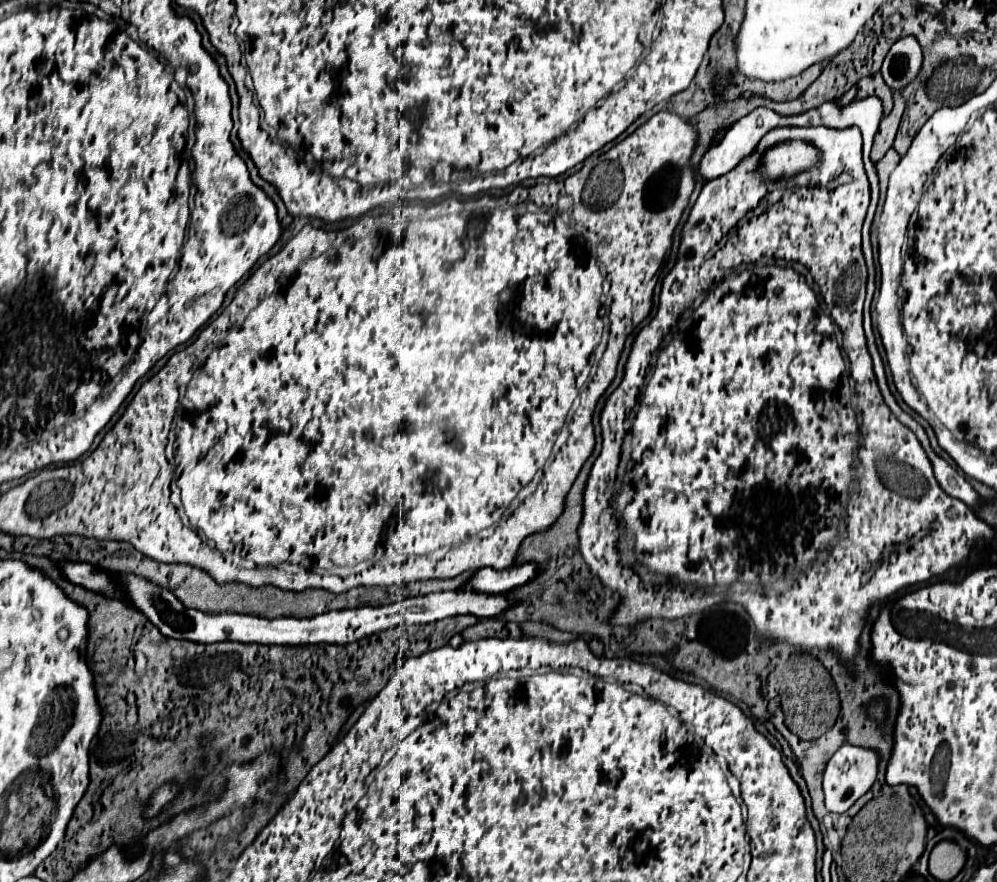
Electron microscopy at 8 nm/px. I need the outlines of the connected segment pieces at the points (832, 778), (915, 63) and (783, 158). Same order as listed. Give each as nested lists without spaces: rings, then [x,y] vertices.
[[[844,744],[826,764],[824,770],[824,794],[826,794],[826,810],[834,814],[846,812],[860,796],[864,796],[876,780],[878,772],[878,754],[876,750],[866,750],[858,746]]]
[[[914,38],[898,40],[882,64],[882,78],[892,90],[902,90],[910,84],[922,66],[922,50]]]
[[[784,142],[768,150],[762,158],[762,172],[768,178],[790,176],[792,172],[802,172],[806,166],[814,164],[818,152],[812,144],[806,142]]]

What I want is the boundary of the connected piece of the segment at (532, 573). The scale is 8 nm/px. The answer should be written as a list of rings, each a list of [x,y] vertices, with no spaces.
[[[528,562],[520,566],[512,566],[506,570],[494,570],[494,568],[482,568],[474,574],[474,580],[466,584],[470,590],[486,592],[486,594],[506,594],[516,590],[522,584],[528,584],[538,576],[538,564]]]

